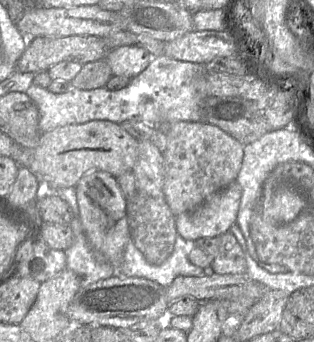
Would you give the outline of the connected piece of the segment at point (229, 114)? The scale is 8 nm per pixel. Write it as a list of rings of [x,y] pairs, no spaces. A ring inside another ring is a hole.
[[[206,97],[200,102],[200,121],[214,125],[247,145],[269,132],[255,101],[238,97]]]

